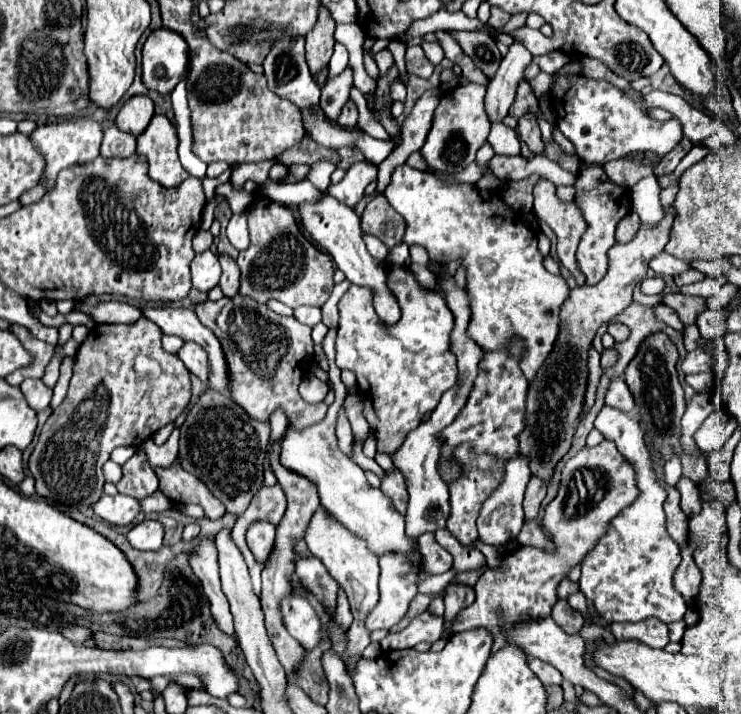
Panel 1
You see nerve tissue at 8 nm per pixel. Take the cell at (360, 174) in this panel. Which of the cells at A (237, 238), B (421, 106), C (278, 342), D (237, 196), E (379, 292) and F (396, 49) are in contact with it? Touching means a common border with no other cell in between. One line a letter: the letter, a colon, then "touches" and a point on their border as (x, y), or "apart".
A: apart
B: touches (377, 172)
C: apart
D: apart
E: touches (338, 200)
F: apart

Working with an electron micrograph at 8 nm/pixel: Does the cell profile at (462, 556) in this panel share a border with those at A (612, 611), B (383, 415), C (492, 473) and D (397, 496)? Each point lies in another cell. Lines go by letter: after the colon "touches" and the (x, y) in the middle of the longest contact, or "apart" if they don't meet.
A: apart
B: apart
C: touches (456, 538)
D: apart

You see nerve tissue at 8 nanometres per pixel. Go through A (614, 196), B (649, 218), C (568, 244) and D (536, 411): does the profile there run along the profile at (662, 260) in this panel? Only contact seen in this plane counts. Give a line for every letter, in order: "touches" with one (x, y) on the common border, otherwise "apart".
A: apart
B: apart
C: apart
D: touches (654, 257)

